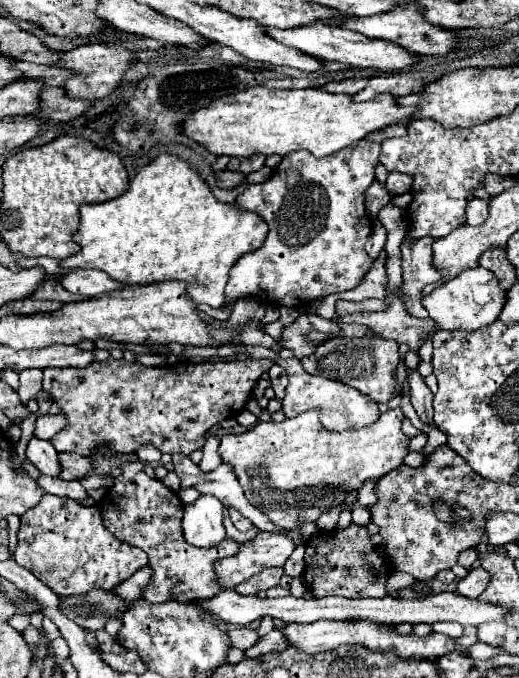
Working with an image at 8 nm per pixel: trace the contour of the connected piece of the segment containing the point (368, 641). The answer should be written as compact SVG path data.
M316 621L316 623L308 623L308 625L300 625L300 623L288 623L282 633L286 635L290 645L298 645L302 651L308 653L322 653L322 651L330 651L330 649L338 649L342 645L362 645L370 651L382 651L382 653L396 653L402 659L438 659L446 653L458 651L462 655L470 655L470 647L474 643L478 643L478 631L476 627L468 625L464 627L462 637L448 637L442 633L430 633L426 637L418 637L414 633L400 633L396 627L390 625L376 625L376 623L346 623L346 621Z

